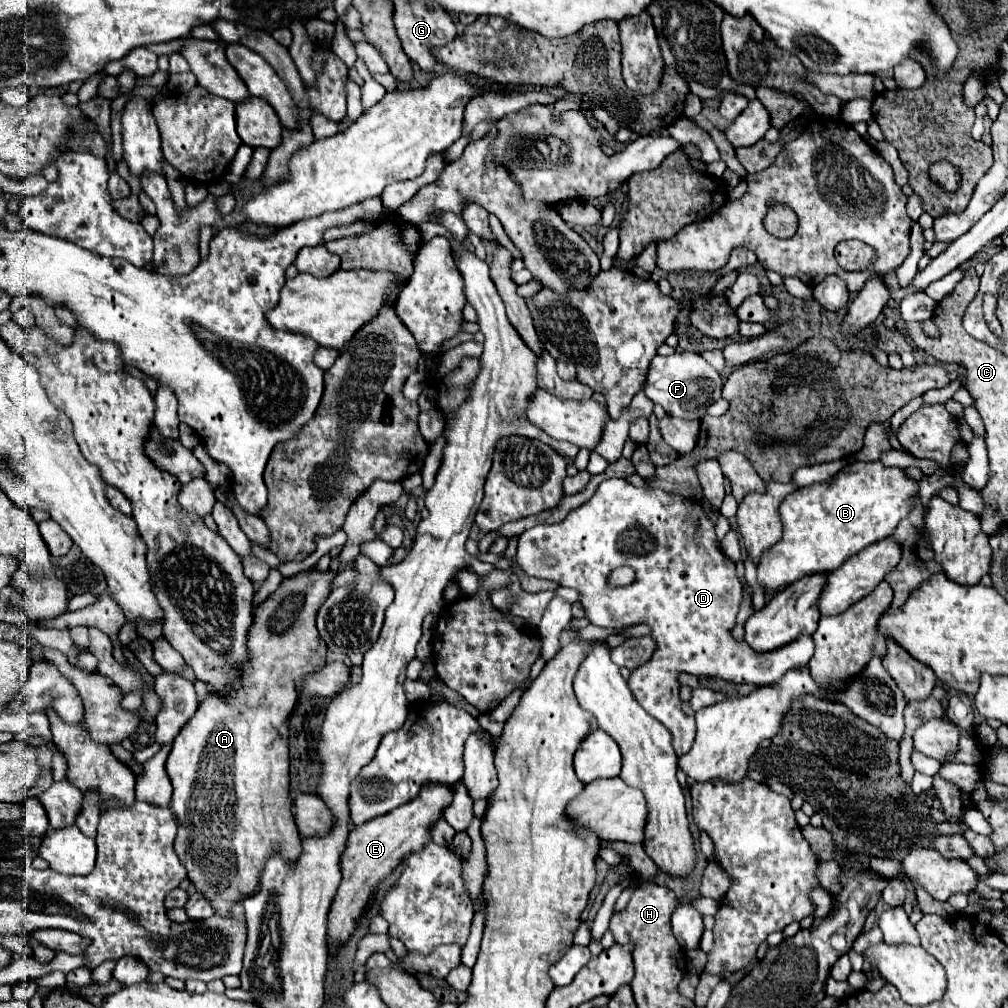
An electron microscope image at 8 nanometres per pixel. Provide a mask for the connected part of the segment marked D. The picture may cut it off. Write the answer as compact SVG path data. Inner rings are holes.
M623 478L604 480L594 496L572 510L558 524L538 524L520 534L518 540L518 566L536 578L548 578L560 586L568 586L580 592L580 602L586 610L586 618L602 628L628 628L634 624L646 624L652 630L656 650L648 664L634 670L628 678L628 686L638 704L656 720L660 720L674 736L674 750L678 756L692 748L696 724L680 708L678 674L690 672L700 676L720 676L738 684L772 684L778 682L786 670L806 664L814 654L812 638L798 638L784 650L772 650L772 654L752 654L748 646L736 642L730 630L736 624L736 614L742 604L742 584L736 576L734 562L718 548L718 538L712 522L698 504L698 500L652 488L637 488ZM618 566L632 566L636 572L636 584L610 590L606 584L608 574Z

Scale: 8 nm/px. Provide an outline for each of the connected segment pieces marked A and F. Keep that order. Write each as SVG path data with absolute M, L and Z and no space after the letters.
M302 572L290 578L284 578L282 584L278 586L278 590L274 594L270 594L268 600L264 600L256 610L254 610L254 622L248 630L248 658L246 662L242 662L244 666L240 668L240 678L232 682L232 686L228 684L222 692L208 692L206 698L200 702L196 714L184 724L184 728L180 730L180 734L174 738L172 744L172 752L168 756L166 762L166 772L172 780L174 786L174 794L172 794L172 802L170 802L170 810L178 822L178 836L176 836L176 854L180 856L180 862L184 862L186 870L188 870L188 878L192 880L192 884L212 902L216 914L228 914L228 906L232 906L232 902L242 902L244 898L248 898L248 894L256 892L258 880L260 880L260 870L264 870L264 862L268 860L268 854L272 854L272 850L276 850L276 846L280 846L280 850L284 850L284 854L288 854L288 858L296 858L296 854L300 854L300 834L296 830L296 824L292 824L292 800L288 796L288 736L284 730L288 728L288 718L298 702L300 696L300 684L302 678L310 672L320 670L326 664L326 644L320 638L318 630L316 630L316 610L322 606L324 598L328 598L328 578L334 578L334 572Z
M684 352L684 354L672 354L672 356L654 356L648 370L646 380L646 394L654 404L660 404L666 414L688 418L688 420L700 420L708 406L722 398L722 386L724 380L716 368L712 368L700 354L696 352Z

